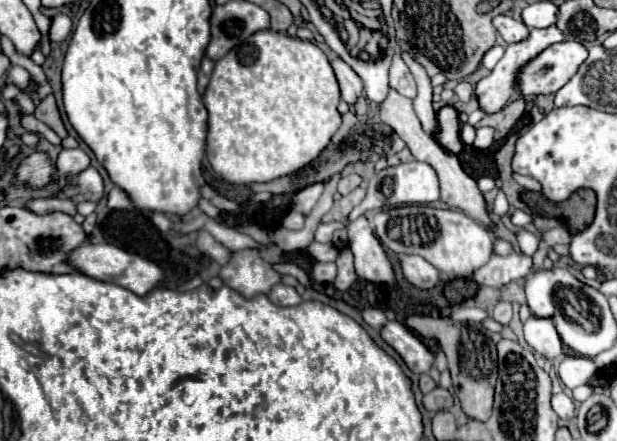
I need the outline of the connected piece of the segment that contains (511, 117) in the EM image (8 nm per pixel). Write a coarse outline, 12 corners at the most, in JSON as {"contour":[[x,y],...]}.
{"contour":[[513,100],[503,110],[487,114],[475,128],[495,128],[503,140],[515,128],[525,102]]}

